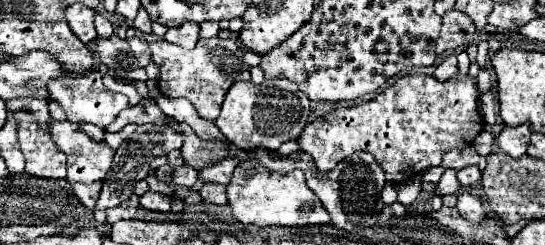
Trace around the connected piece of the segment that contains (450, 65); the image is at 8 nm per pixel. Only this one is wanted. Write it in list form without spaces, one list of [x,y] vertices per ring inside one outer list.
[[[449,55],[443,63],[439,63],[435,67],[433,77],[437,77],[437,81],[449,81],[455,73],[457,73],[457,59],[455,59],[455,55]]]

